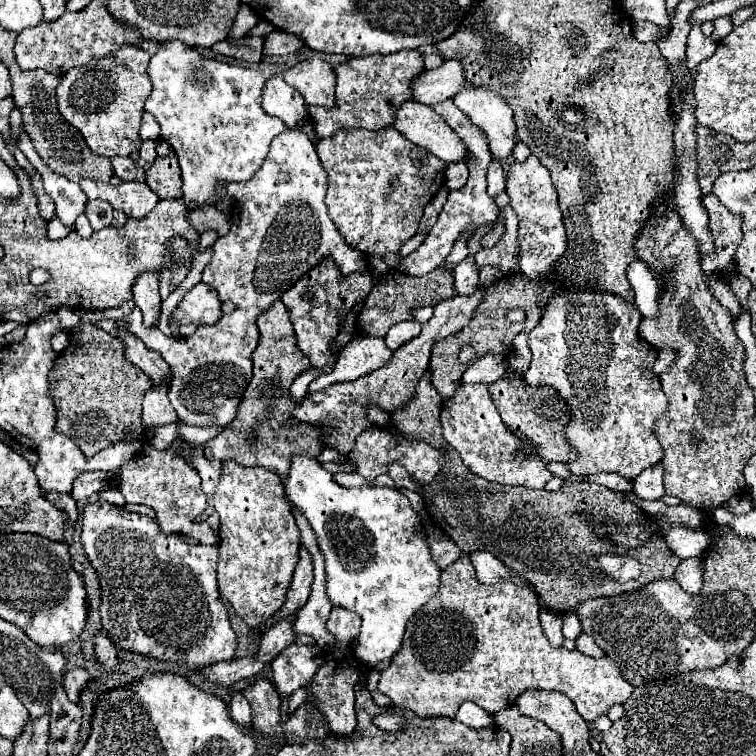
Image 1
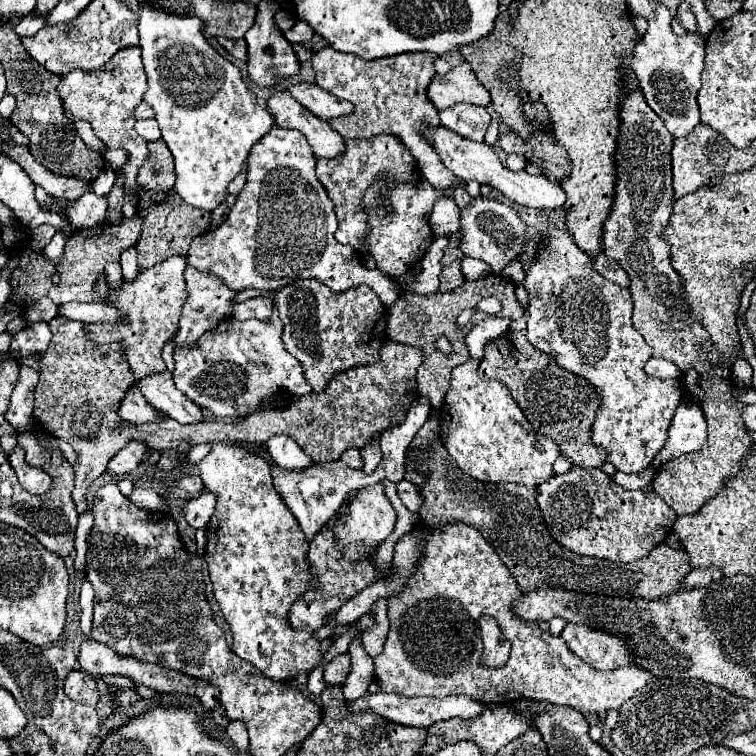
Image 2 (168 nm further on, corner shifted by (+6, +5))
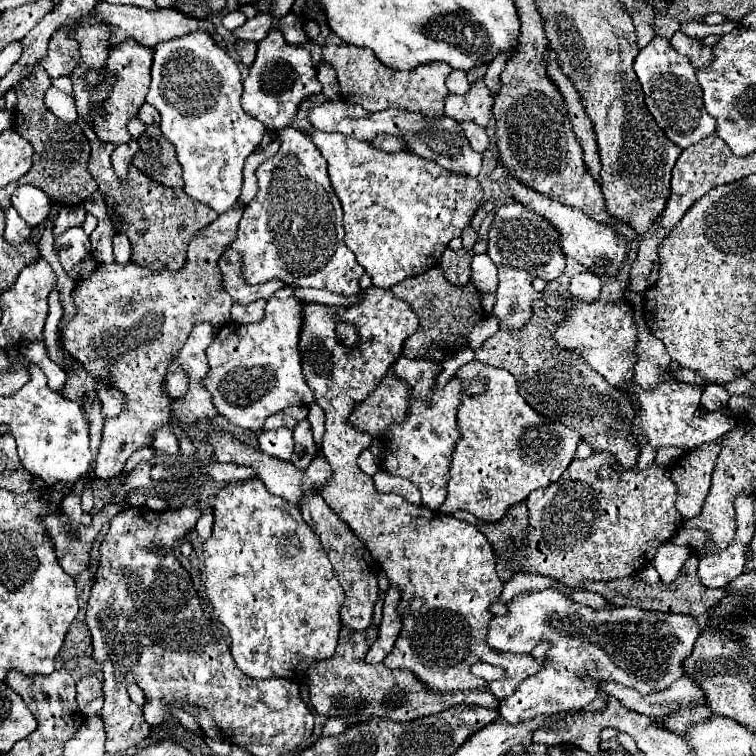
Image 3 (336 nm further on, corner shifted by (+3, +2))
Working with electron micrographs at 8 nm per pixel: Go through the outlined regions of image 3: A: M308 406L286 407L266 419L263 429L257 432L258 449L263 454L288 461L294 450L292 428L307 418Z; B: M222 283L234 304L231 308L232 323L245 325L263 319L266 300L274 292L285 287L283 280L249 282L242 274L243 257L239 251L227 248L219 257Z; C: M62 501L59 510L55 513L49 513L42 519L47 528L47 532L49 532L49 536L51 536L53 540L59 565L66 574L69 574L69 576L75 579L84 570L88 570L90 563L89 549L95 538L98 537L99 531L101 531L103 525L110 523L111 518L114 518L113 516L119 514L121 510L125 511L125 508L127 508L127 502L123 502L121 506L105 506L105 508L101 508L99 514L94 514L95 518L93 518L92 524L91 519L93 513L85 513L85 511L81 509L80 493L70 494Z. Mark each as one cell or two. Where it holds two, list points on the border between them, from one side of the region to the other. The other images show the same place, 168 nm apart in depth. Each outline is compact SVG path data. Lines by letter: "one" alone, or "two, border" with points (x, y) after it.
A: two, border (263, 429), (282, 426), (291, 429)
B: two, border (265, 300), (260, 298), (245, 304), (242, 302), (234, 303)
C: two, border (60, 509), (73, 523), (84, 526), (91, 525)

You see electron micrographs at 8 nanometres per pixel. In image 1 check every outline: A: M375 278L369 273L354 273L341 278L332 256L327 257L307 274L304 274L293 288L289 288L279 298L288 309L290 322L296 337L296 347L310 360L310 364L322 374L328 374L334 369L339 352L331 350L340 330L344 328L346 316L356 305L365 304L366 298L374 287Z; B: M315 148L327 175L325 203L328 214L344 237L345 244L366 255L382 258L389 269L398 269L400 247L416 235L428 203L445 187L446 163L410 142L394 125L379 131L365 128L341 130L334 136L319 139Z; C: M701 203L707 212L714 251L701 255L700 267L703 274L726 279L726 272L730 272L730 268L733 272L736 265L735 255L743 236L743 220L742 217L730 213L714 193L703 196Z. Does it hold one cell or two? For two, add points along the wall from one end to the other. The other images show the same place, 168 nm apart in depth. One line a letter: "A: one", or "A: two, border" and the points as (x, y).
A: one
B: one
C: one

